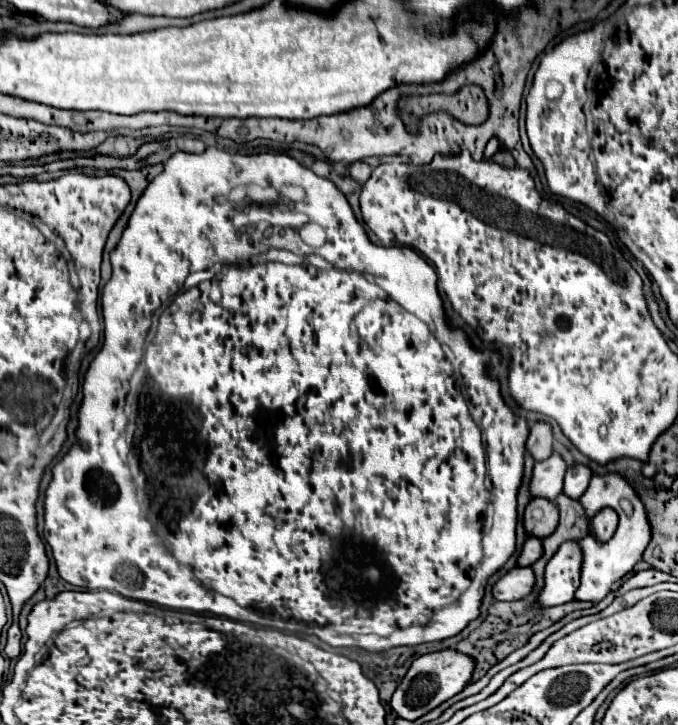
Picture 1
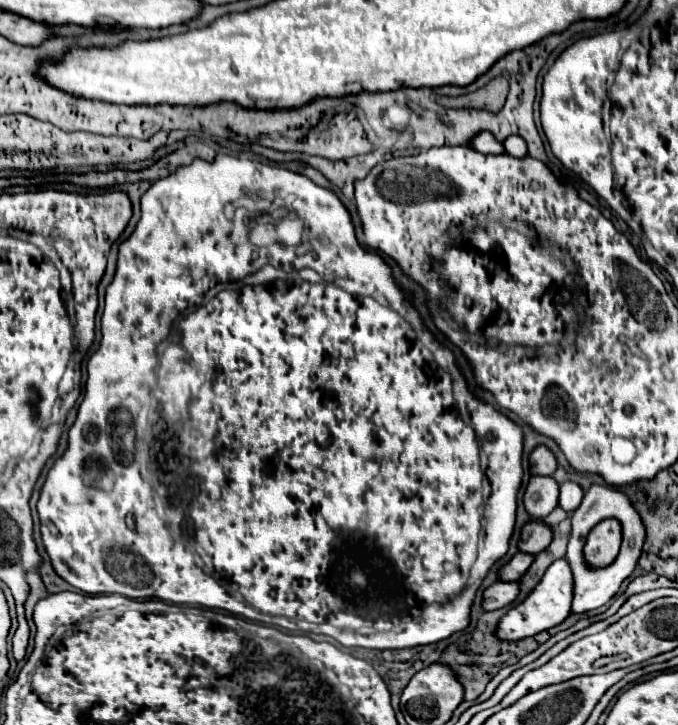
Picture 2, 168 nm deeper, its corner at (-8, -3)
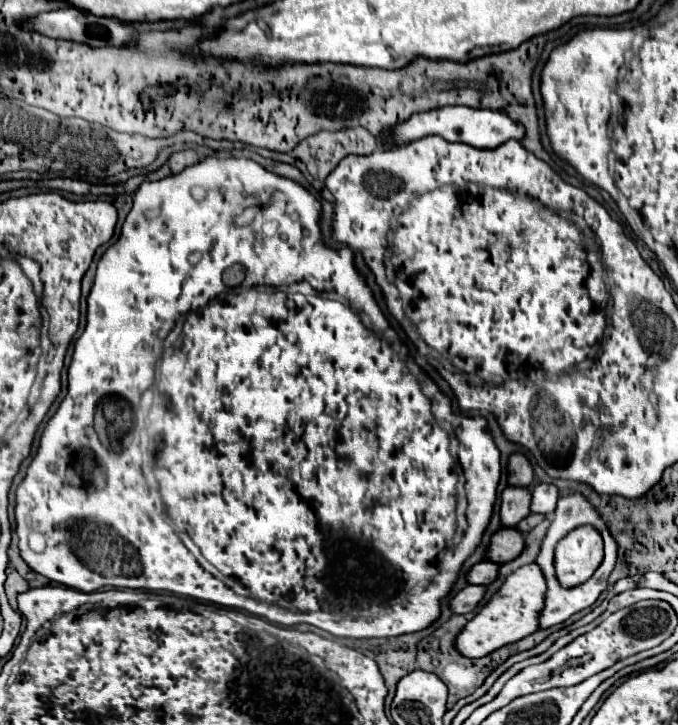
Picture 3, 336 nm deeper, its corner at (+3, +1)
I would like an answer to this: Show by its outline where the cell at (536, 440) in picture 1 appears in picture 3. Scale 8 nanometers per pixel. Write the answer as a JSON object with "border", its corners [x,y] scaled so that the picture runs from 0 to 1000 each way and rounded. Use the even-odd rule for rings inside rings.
{"border":[[[763,623],[751,632],[751,668],[754,670],[783,670],[786,643],[774,626]]]}

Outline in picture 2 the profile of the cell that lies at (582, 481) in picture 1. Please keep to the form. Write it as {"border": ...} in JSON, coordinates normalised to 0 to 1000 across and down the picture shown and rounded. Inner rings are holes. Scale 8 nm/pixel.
{"border":[[[838,662],[838,665],[826,668],[823,701],[835,703],[835,706],[841,709],[844,703],[850,703],[850,698],[855,698],[855,692],[858,692],[858,684],[861,684],[858,673],[855,673],[850,665],[841,665],[841,662]]]}

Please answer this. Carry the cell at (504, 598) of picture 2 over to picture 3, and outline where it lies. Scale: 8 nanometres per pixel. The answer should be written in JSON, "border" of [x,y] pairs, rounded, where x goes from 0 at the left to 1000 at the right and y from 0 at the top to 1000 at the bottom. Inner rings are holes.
{"border":[[[686,808],[662,833],[665,833],[665,841],[671,847],[689,847],[689,844],[698,844],[701,836],[709,830],[709,825],[715,822],[715,814],[718,808]]]}

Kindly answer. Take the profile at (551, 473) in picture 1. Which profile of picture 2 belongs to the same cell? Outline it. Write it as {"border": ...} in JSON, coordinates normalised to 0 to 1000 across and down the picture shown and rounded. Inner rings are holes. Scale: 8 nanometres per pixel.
{"border":[[[788,657],[773,679],[773,701],[785,714],[802,714],[820,701],[823,668],[811,657]]]}

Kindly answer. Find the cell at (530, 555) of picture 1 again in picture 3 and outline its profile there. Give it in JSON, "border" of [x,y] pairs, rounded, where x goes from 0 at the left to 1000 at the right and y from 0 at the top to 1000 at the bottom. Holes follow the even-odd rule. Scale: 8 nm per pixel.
{"border":[[[712,772],[695,783],[689,800],[692,806],[724,806],[733,797],[733,792],[736,792],[736,778]]]}

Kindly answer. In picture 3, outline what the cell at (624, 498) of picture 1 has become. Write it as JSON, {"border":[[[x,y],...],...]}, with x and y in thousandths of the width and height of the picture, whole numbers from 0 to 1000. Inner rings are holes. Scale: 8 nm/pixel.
{"border":[[[848,679],[848,681],[839,681],[839,684],[824,687],[822,703],[816,706],[813,726],[807,731],[807,739],[801,745],[801,753],[798,753],[798,761],[795,761],[792,770],[816,770],[819,767],[822,748],[836,734],[842,734],[845,728],[860,726],[860,723],[872,723],[872,726],[883,728],[886,737],[889,734],[898,734],[898,728],[889,720],[886,709],[881,709],[881,701],[860,681]]]}

